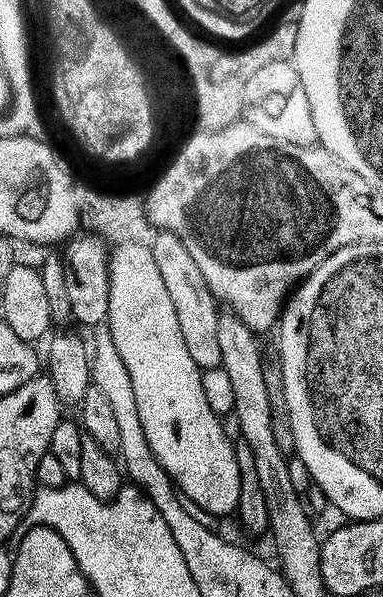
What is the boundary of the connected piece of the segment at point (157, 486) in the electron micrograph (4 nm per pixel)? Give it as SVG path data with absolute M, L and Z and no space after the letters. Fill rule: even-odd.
M108 322L98 323L92 328L93 343L91 339L91 383L92 386L103 389L111 409L115 412L115 422L119 424L119 459L123 464L123 471L129 475L134 484L139 488L141 494L146 495L155 505L155 509L163 517L163 521L169 519L167 529L173 527L171 537L181 531L177 527L177 519L185 523L190 514L184 511L177 500L178 490L173 485L172 479L159 465L155 453L151 453L151 445L147 445L147 437L143 437L143 425L139 421L139 409L135 405L135 389L131 389L131 373L127 373L127 365L123 365L123 357L119 357L119 349L115 349L115 341L111 337L111 329ZM125 462L125 463L124 463Z

